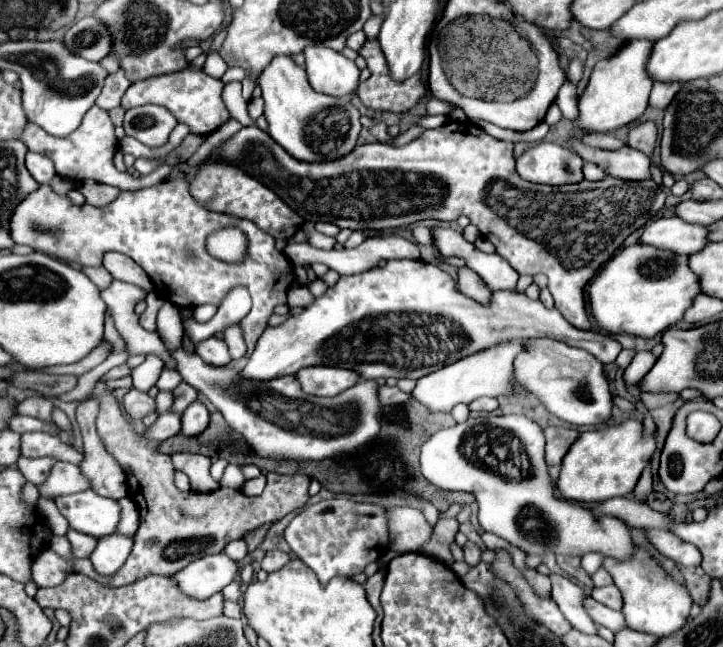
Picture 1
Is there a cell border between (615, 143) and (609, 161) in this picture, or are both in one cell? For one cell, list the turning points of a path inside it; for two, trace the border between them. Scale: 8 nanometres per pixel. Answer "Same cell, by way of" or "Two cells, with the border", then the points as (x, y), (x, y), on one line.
Two cells, with the border (582, 140), (584, 143), (586, 143), (586, 145), (589, 145), (594, 149), (601, 150), (617, 151), (622, 148), (622, 145)

